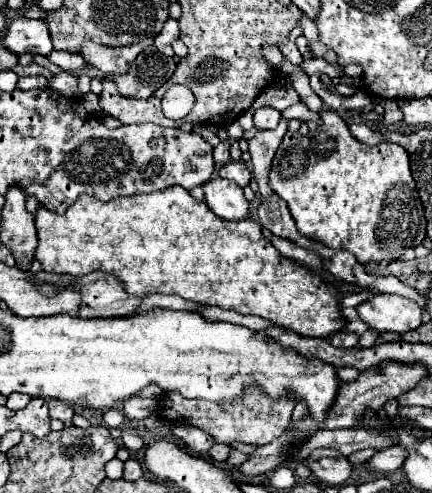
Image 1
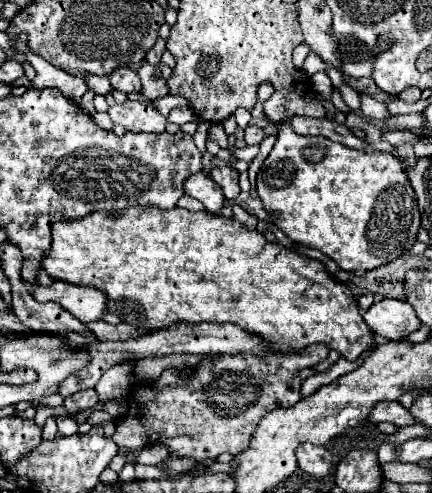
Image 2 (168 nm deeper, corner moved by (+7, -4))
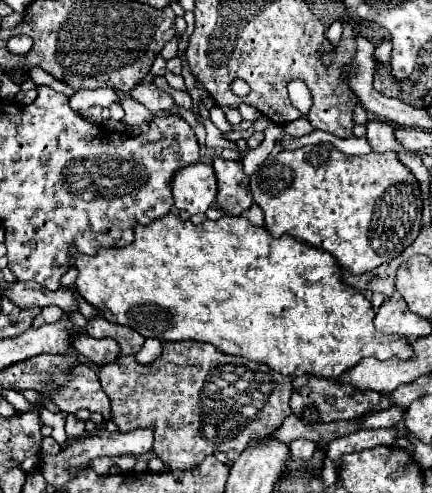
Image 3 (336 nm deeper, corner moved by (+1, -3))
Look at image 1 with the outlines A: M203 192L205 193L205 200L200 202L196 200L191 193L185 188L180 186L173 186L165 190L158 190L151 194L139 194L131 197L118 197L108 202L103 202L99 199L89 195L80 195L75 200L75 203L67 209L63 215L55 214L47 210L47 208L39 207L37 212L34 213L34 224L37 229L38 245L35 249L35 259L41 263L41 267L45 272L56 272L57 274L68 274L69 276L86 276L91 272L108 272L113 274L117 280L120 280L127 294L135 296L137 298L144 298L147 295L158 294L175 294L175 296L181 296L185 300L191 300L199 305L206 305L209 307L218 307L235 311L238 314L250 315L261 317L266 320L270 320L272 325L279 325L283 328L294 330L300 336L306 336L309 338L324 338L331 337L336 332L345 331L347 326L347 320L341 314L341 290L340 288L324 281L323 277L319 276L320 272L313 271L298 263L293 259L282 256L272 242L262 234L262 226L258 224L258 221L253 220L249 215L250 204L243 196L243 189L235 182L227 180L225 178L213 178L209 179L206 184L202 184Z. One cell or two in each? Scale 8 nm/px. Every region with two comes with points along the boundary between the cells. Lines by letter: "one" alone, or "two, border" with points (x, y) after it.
A: two, border (203, 201), (214, 213), (225, 219), (235, 220), (248, 217)

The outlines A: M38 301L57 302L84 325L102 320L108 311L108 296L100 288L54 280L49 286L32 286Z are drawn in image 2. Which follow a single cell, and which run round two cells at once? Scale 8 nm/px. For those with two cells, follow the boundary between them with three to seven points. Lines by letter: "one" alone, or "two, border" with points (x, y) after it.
A: one

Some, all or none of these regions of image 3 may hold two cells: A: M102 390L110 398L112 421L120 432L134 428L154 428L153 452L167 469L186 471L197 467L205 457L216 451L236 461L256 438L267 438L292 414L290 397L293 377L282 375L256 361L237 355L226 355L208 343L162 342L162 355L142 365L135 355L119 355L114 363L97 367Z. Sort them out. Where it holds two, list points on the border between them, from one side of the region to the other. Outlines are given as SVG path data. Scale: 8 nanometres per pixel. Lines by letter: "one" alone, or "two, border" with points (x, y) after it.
A: one

